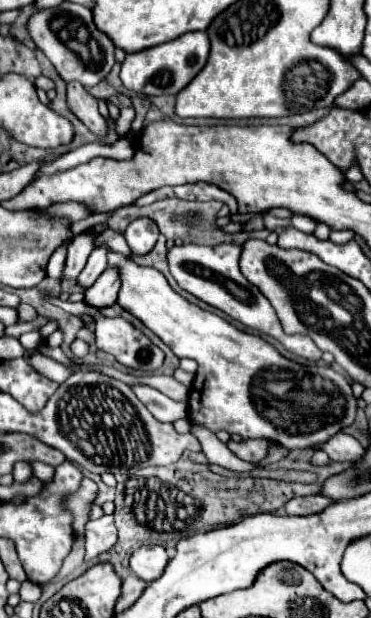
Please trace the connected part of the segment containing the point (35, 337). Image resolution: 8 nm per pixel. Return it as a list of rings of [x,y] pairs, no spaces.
[[[31,331],[31,333],[21,335],[21,337],[19,337],[19,341],[21,341],[21,345],[23,345],[25,349],[37,349],[37,347],[41,345],[43,337],[41,337],[41,333],[39,333],[39,331]]]

